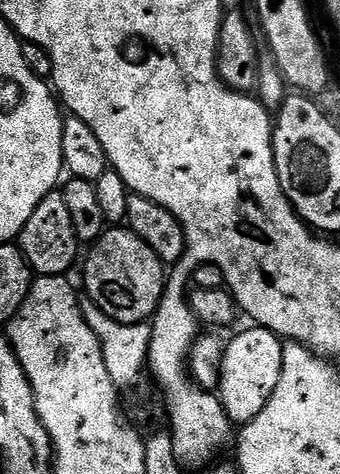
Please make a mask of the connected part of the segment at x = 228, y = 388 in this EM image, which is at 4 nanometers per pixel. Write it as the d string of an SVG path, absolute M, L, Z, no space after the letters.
M249 326L249 331L227 340L224 349L224 359L220 363L220 381L218 394L220 404L226 409L233 424L248 423L270 401L274 389L278 389L278 377L282 373L282 353L284 343L281 336L267 331L264 327Z

